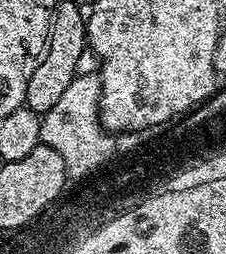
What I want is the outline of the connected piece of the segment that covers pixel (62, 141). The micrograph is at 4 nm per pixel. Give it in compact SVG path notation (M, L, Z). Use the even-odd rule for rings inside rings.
M95 73L80 75L68 84L55 107L41 119L41 143L56 149L64 159L67 175L71 178L91 177L100 166L105 167L115 155L115 137L106 131L99 120L99 100L102 95L101 77Z

